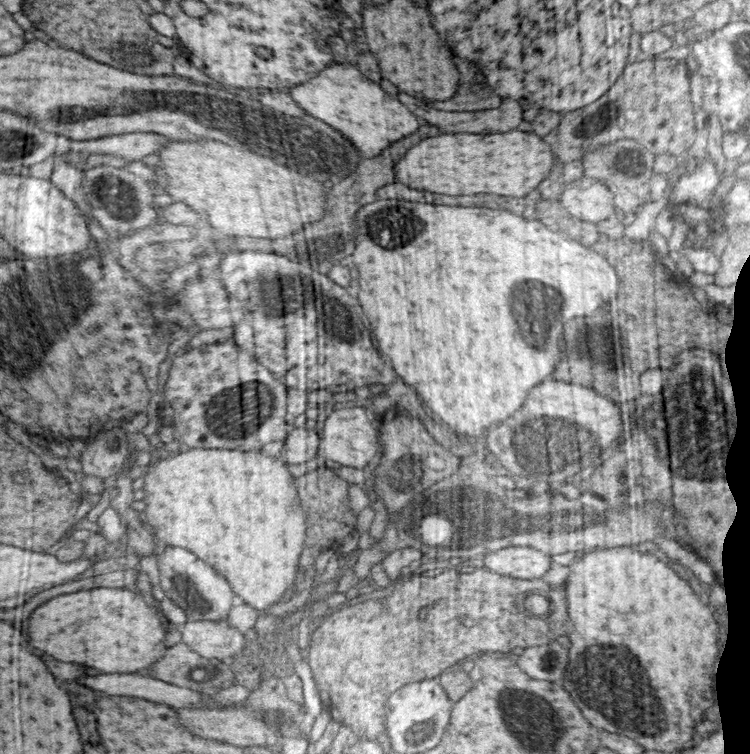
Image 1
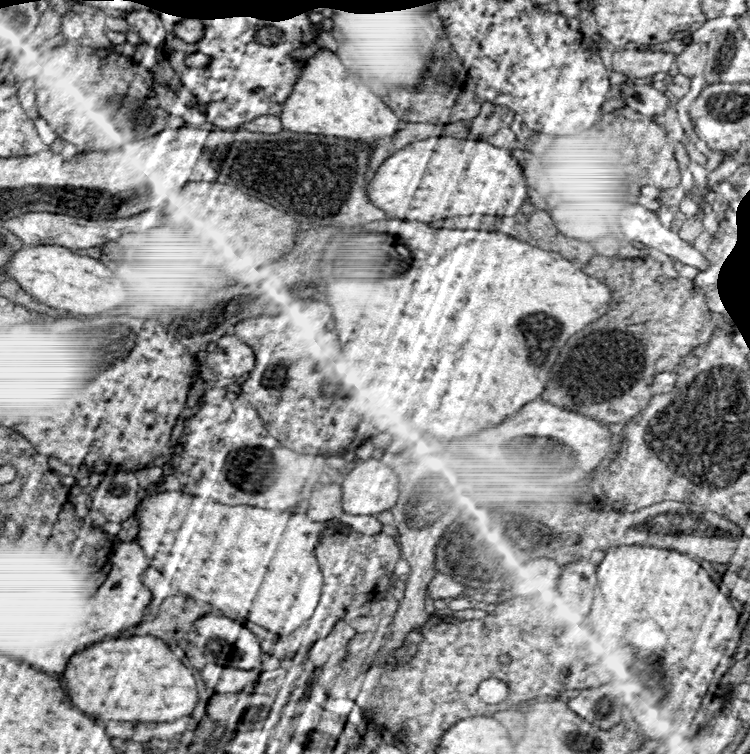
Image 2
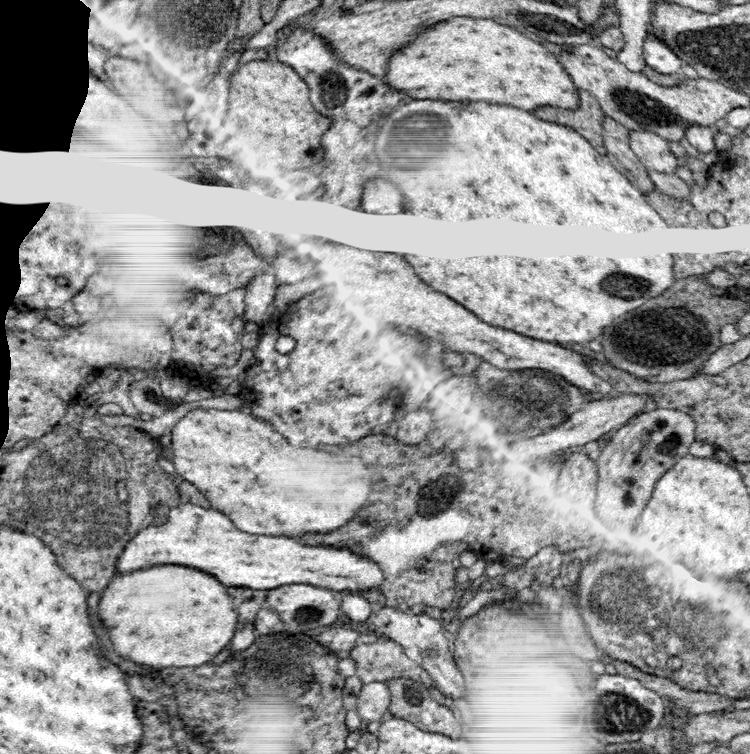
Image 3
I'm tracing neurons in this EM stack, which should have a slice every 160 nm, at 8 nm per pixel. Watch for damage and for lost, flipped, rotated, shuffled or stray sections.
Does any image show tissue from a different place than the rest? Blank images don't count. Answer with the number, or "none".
none

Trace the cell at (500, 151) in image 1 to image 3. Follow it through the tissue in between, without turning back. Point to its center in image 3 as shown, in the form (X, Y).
(463, 56)

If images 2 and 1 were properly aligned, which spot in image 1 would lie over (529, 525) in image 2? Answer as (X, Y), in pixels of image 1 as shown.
(514, 509)

